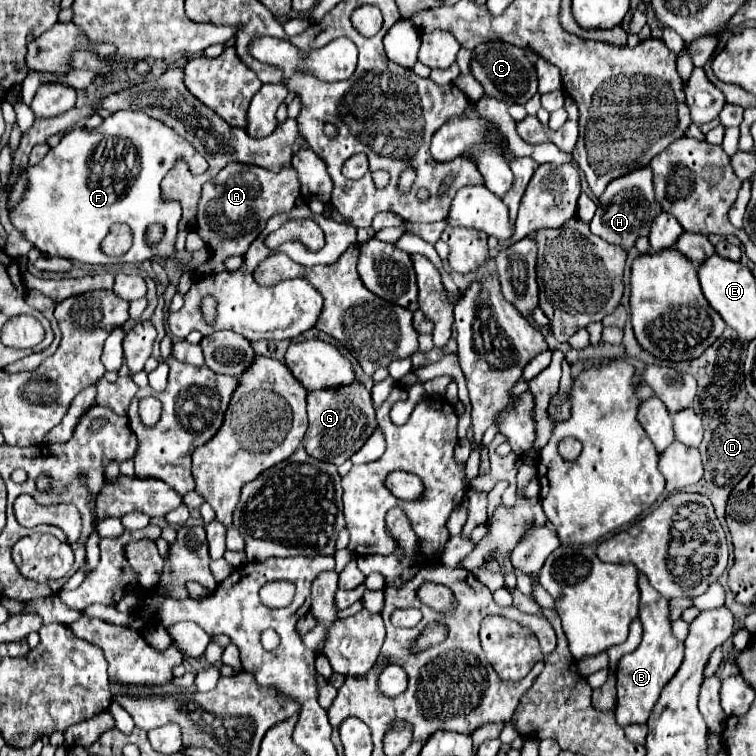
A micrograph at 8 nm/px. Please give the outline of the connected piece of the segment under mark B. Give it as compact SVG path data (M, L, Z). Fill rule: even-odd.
M639 575L639 589L641 589L641 605L639 605L639 619L643 623L643 641L633 651L621 657L617 665L617 723L621 727L637 721L647 721L649 713L659 699L661 689L669 683L669 679L677 673L683 661L683 643L673 637L671 621L669 621L669 601L657 593L647 577Z

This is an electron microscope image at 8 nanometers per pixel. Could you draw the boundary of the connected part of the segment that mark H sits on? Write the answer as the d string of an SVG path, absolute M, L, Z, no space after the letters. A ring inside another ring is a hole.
M637 169L625 177L619 177L611 181L605 189L605 193L599 197L599 205L595 211L595 217L591 219L591 233L599 235L611 245L619 245L625 251L635 245L639 237L647 237L653 219L659 215L659 207L655 201L653 181L651 181L651 169Z

